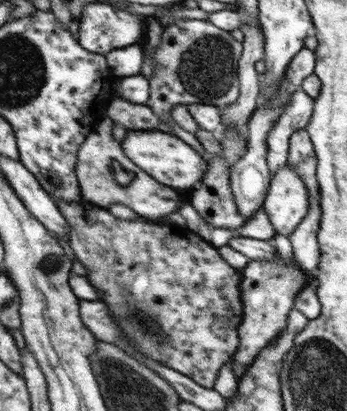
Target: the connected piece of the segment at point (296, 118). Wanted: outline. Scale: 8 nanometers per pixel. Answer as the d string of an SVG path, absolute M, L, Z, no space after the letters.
M299 88L285 102L283 113L272 125L267 136L268 158L271 174L287 164L289 140L293 132L305 128L313 113L314 99Z

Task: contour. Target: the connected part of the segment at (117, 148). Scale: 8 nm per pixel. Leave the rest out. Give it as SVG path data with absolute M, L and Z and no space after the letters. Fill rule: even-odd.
M106 115L97 124L96 131L87 136L78 152L77 179L80 181L83 201L105 210L111 204L122 204L132 208L141 217L157 221L183 209L177 189L166 188L154 178L150 178L144 170L138 170L138 166L134 166L134 162L128 160L125 149L121 147L121 141L113 136L113 125L113 120ZM110 166L114 169L115 178L112 178Z

